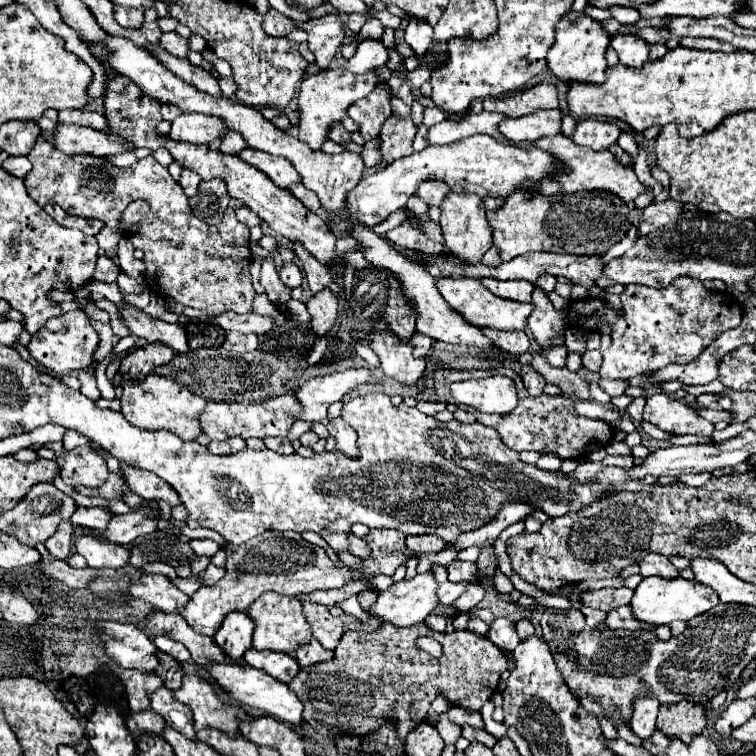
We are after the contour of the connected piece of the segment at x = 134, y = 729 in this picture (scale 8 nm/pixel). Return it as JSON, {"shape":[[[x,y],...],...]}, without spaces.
{"shape":[[[142,710],[142,712],[132,712],[126,718],[126,726],[130,728],[130,732],[134,736],[142,734],[142,732],[154,732],[154,734],[162,734],[166,722],[162,722],[162,716],[154,710]]]}

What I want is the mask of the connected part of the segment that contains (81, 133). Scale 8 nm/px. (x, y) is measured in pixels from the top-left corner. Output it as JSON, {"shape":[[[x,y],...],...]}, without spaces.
{"shape":[[[58,122],[58,128],[52,136],[52,144],[66,154],[110,156],[128,150],[120,142],[110,142],[104,132],[82,128],[76,124],[62,124],[62,122]]]}

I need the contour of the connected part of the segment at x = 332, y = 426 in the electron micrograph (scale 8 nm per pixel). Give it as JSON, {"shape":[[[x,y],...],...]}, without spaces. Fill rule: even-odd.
{"shape":[[[336,418],[328,422],[326,428],[336,438],[336,450],[342,450],[344,454],[350,454],[350,456],[358,456],[358,450],[356,450],[358,434],[348,422],[344,422],[342,418]]]}

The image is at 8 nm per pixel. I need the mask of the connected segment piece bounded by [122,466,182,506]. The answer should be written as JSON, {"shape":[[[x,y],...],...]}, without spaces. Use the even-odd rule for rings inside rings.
{"shape":[[[122,466],[126,474],[128,486],[142,498],[146,496],[156,496],[160,500],[166,500],[171,506],[182,505],[178,494],[170,484],[162,482],[156,474],[146,474],[146,470],[134,470],[130,466]]]}

